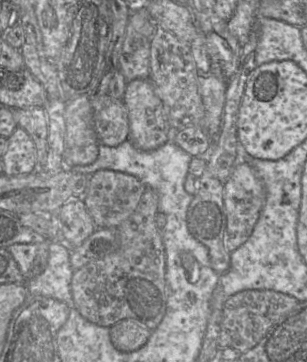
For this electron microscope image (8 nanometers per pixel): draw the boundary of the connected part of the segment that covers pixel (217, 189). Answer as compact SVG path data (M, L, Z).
M208 169L200 176L200 185L193 196L187 212L187 225L190 233L209 250L212 268L219 274L230 268L230 252L225 248L224 235L227 229L227 216L224 206L224 184L213 177Z

